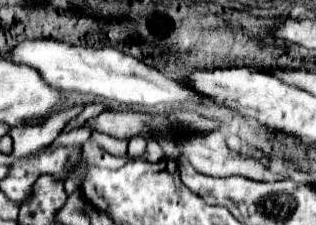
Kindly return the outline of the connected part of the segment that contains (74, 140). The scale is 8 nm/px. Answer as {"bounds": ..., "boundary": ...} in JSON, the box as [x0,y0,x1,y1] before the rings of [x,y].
{"bounds":[49,126,91,148],"boundary":[[[81,126],[81,128],[75,128],[75,130],[67,132],[67,134],[65,132],[59,134],[49,148],[57,148],[57,146],[81,146],[83,142],[89,140],[89,136],[91,136],[91,130]]]}

